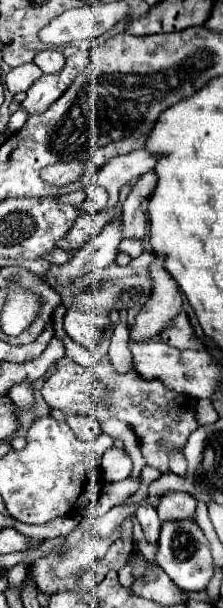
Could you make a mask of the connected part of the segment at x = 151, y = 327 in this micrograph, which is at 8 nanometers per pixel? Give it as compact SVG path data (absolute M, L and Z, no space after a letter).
M156 257L150 263L150 277L154 281L152 297L130 325L130 339L134 343L160 337L162 329L168 327L168 323L182 311L182 295L178 285Z

